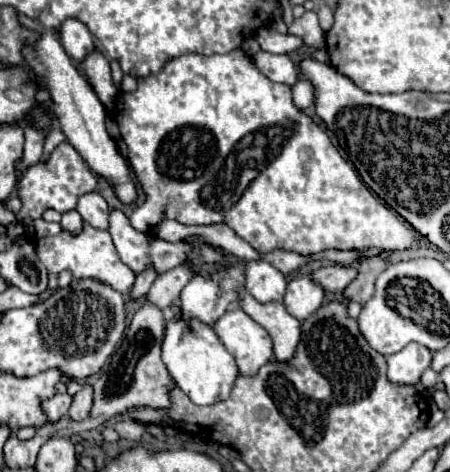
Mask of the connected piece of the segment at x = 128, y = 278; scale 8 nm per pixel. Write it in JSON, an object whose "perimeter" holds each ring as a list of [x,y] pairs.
{"perimeter":[[[83,222],[83,230],[79,234],[71,234],[71,232],[63,230],[57,236],[33,240],[33,246],[35,246],[35,254],[47,266],[49,274],[61,274],[63,270],[69,270],[73,274],[73,278],[77,278],[77,280],[93,278],[97,282],[109,284],[113,290],[117,290],[121,294],[127,294],[135,282],[135,274],[129,268],[125,268],[125,264],[121,264],[115,248],[113,248],[109,232],[93,228],[87,222]]]}

